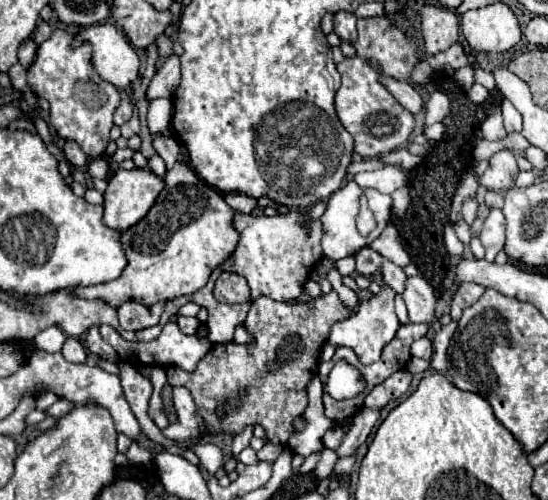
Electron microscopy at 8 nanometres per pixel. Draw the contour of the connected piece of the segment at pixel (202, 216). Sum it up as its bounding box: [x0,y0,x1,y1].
[73,161,239,307]

